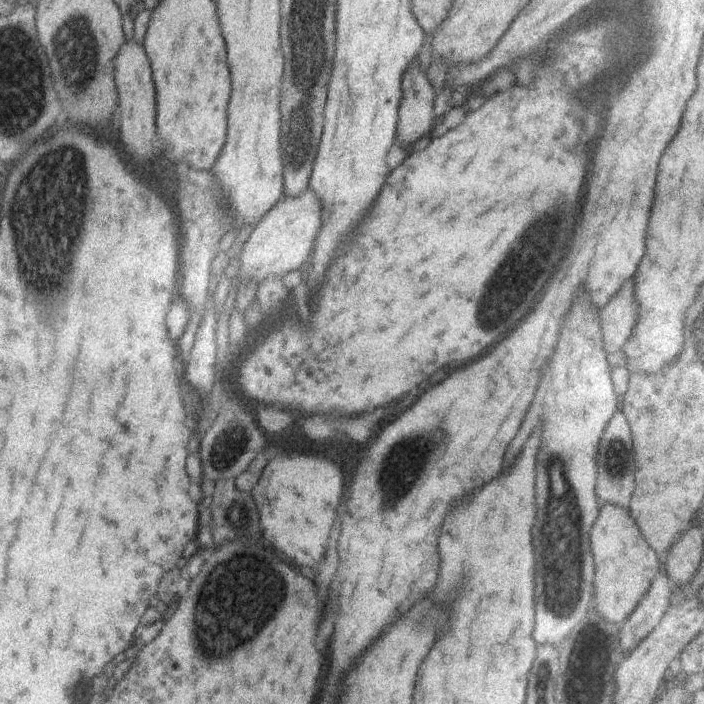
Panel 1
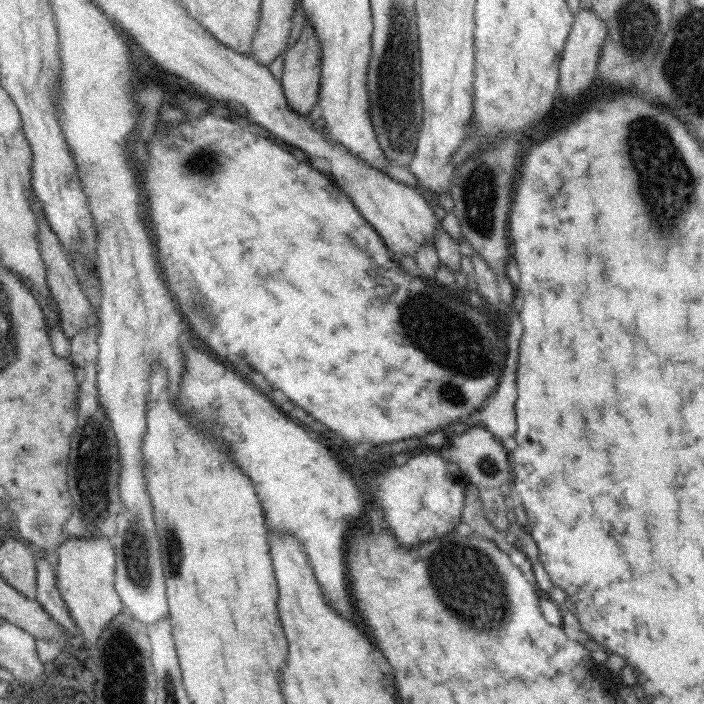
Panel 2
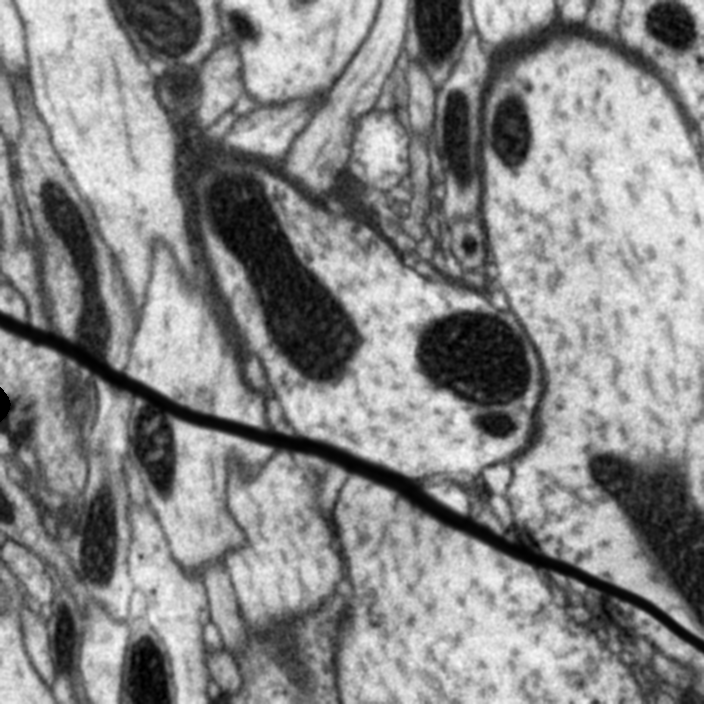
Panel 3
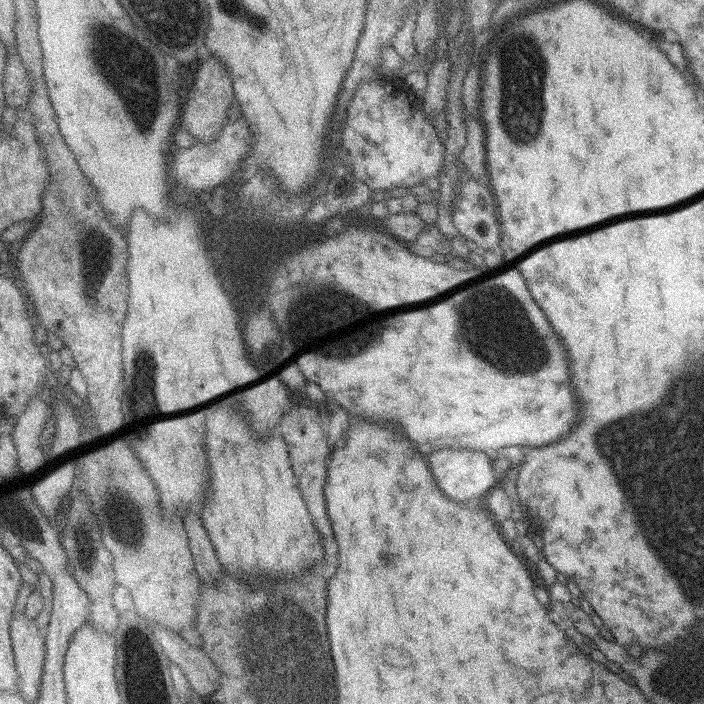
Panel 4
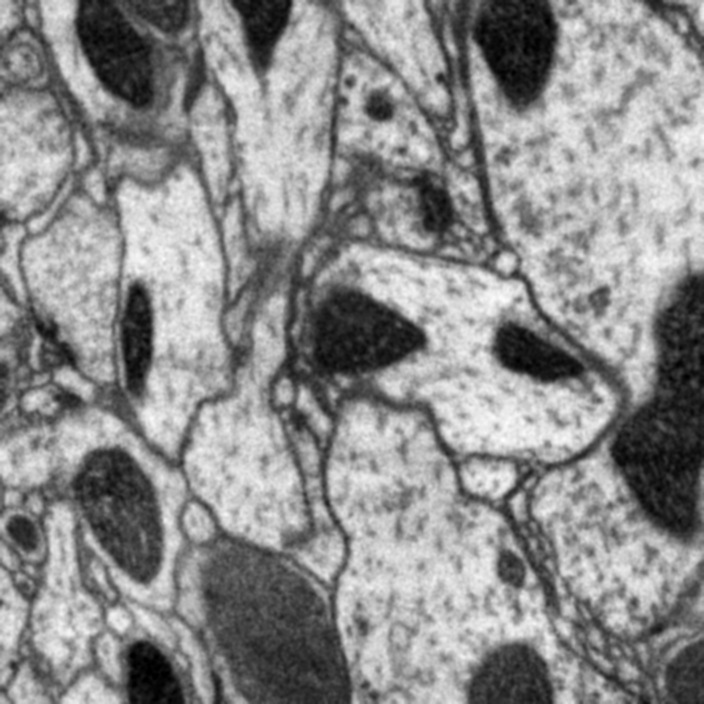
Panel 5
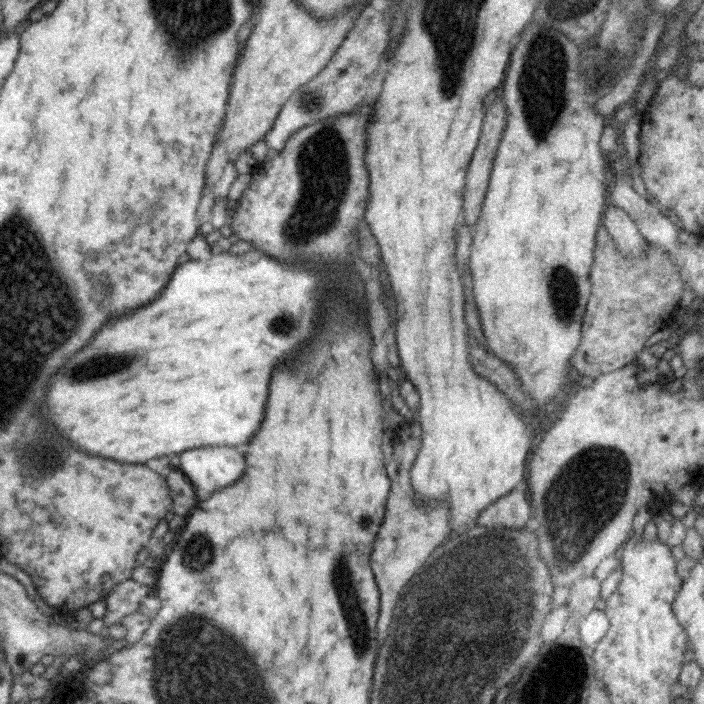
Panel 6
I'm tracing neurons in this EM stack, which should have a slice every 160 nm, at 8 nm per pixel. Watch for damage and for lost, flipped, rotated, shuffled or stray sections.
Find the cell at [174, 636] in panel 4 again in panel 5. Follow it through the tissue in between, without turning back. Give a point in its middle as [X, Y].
[158, 626]

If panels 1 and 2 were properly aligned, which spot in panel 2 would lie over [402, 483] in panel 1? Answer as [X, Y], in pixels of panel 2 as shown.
[298, 488]

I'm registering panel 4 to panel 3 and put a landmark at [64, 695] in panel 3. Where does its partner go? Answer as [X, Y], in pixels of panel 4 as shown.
[45, 671]

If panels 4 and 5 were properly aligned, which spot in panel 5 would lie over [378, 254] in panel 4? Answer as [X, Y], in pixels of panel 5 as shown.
[370, 243]

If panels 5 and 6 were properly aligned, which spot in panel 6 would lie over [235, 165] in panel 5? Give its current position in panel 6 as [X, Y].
[468, 159]

